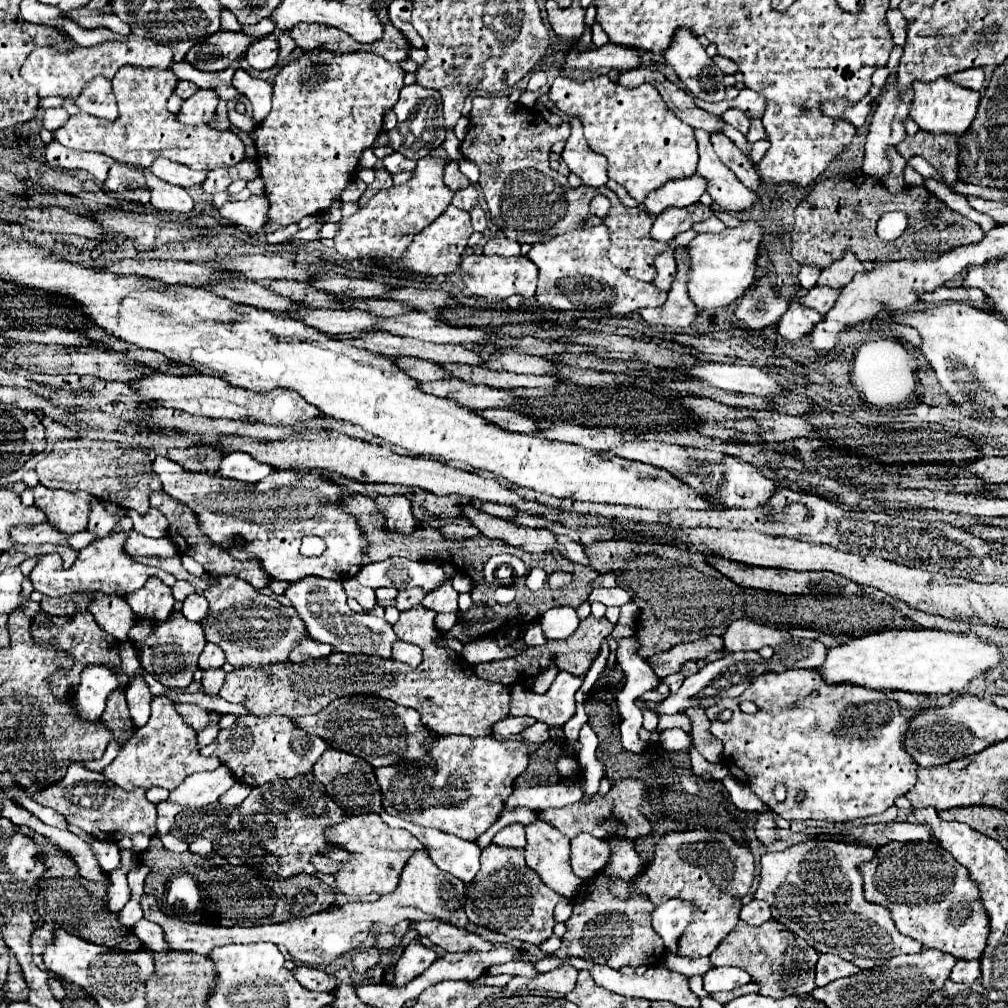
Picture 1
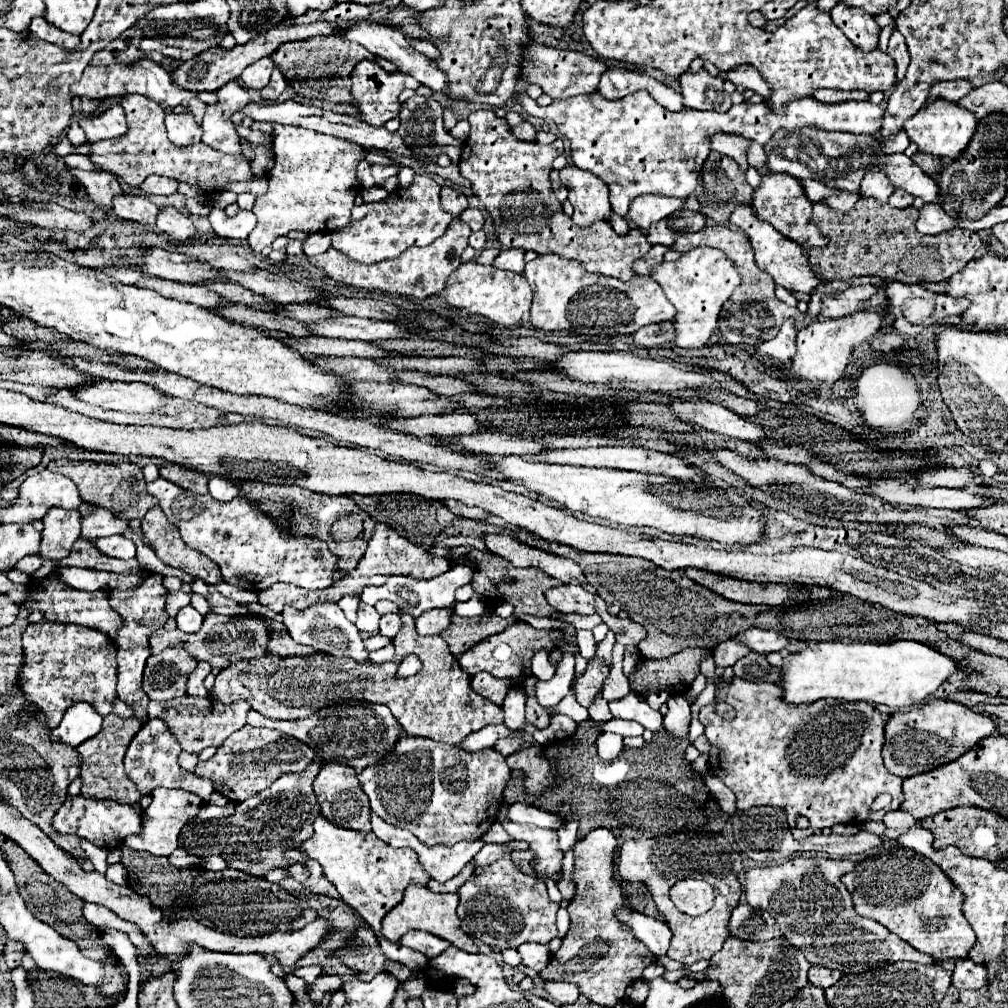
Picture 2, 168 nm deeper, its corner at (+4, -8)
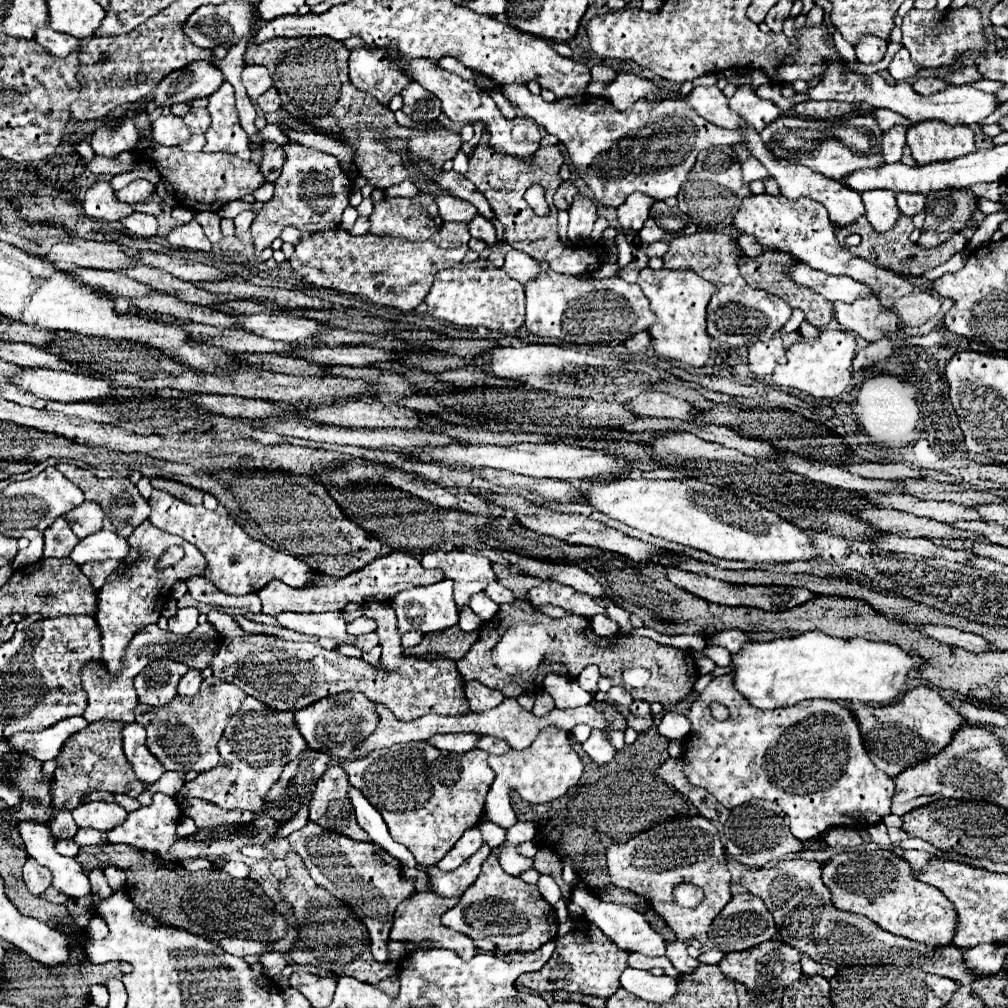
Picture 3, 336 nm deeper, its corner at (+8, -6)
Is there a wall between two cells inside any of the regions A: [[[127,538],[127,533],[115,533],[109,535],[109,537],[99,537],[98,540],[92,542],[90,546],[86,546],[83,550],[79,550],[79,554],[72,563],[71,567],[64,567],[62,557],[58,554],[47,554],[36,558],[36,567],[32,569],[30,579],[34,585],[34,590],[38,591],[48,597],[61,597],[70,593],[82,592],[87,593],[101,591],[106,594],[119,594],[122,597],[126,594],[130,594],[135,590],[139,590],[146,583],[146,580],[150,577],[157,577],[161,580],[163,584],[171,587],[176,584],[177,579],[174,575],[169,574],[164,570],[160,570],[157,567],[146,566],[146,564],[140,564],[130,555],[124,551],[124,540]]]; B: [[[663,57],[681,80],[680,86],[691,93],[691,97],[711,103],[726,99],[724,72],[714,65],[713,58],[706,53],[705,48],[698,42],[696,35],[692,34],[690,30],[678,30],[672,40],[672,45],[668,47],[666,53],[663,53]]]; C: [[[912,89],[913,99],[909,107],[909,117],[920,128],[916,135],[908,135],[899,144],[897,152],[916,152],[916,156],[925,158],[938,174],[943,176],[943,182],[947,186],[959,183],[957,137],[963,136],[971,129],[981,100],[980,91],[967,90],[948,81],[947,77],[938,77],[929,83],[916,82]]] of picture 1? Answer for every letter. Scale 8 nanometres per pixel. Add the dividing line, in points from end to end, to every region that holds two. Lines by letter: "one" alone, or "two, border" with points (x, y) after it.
A: one
B: one
C: two, border (919, 130), (924, 129), (930, 133), (948, 133), (956, 137)

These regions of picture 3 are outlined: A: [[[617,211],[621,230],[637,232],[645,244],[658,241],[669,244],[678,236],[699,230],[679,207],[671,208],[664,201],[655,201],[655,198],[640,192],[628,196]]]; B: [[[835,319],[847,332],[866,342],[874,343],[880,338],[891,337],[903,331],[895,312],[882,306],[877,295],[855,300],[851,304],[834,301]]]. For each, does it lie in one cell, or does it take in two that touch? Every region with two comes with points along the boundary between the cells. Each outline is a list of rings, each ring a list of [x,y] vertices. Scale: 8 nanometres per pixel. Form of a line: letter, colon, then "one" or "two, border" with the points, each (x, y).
A: two, border (654, 200), (647, 216), (639, 232)
B: one

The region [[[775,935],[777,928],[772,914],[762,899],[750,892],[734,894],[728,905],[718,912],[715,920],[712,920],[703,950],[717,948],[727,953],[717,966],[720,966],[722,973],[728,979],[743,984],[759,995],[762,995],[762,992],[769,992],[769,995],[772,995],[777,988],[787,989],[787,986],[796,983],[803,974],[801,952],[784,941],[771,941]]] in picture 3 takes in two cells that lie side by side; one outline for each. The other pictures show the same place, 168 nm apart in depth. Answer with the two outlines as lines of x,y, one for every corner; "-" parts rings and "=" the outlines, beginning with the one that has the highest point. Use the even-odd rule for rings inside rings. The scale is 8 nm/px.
750,892
734,894
728,905
718,912
715,920
712,920
711,928
708,929
708,940
703,945
703,950
717,948
725,953
748,950
771,940
775,935
777,935
777,928
772,914
762,899
=
768,940
756,945
755,948
727,953
717,966
720,966
724,976
734,980
735,983
739,982
759,995
762,995
762,992
769,992
769,995
772,995
777,988
787,989
787,986
796,983
800,978
803,974
801,958
801,952
784,941

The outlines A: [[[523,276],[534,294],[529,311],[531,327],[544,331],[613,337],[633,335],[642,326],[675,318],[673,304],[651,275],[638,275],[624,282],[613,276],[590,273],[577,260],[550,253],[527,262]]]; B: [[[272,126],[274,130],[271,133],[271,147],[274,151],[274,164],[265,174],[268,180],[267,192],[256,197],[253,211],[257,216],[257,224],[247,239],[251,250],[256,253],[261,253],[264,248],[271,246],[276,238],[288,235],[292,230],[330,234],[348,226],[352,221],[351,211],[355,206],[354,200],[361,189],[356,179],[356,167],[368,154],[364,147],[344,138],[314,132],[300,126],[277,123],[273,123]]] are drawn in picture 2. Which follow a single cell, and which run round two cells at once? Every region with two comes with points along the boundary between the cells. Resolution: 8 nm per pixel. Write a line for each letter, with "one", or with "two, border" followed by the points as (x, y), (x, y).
A: one
B: one

